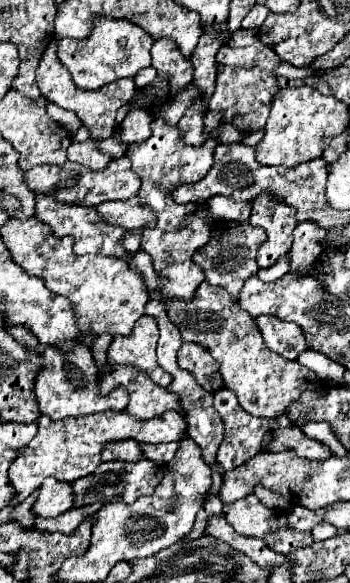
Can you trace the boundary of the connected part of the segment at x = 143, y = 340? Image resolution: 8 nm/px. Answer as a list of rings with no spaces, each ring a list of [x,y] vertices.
[[[142,316],[134,324],[130,336],[114,336],[108,348],[108,362],[114,366],[138,366],[158,386],[170,386],[170,374],[166,374],[156,362],[158,324],[152,316]]]

